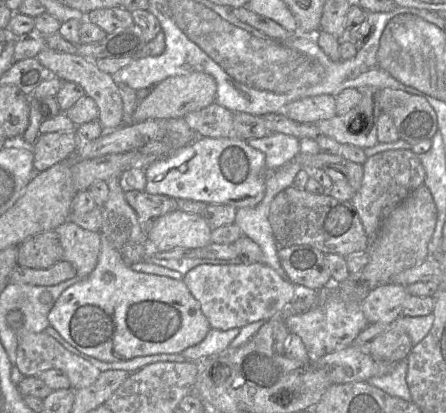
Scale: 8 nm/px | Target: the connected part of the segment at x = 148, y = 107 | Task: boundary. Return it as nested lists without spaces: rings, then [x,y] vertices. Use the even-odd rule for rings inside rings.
[[[192,72],[185,75],[168,77],[151,88],[149,93],[141,98],[131,117],[131,123],[142,123],[147,120],[183,118],[186,114],[201,110],[215,102],[215,79],[203,72]]]

